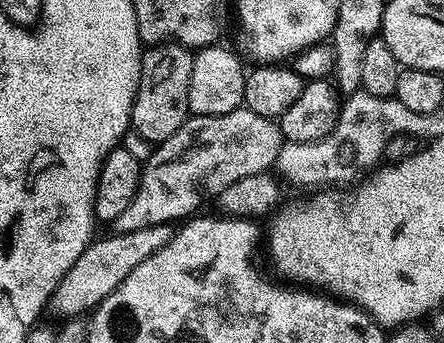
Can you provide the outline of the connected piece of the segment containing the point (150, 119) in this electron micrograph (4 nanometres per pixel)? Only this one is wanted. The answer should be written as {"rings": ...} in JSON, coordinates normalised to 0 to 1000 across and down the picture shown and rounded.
{"rings":[[[354,128],[324,149],[313,248],[295,324],[295,373],[342,426],[363,423],[381,402],[390,402],[390,391],[399,391],[399,379],[408,379],[408,367],[419,356],[426,335],[426,227],[432,219],[432,143],[412,140],[405,128]]]}

